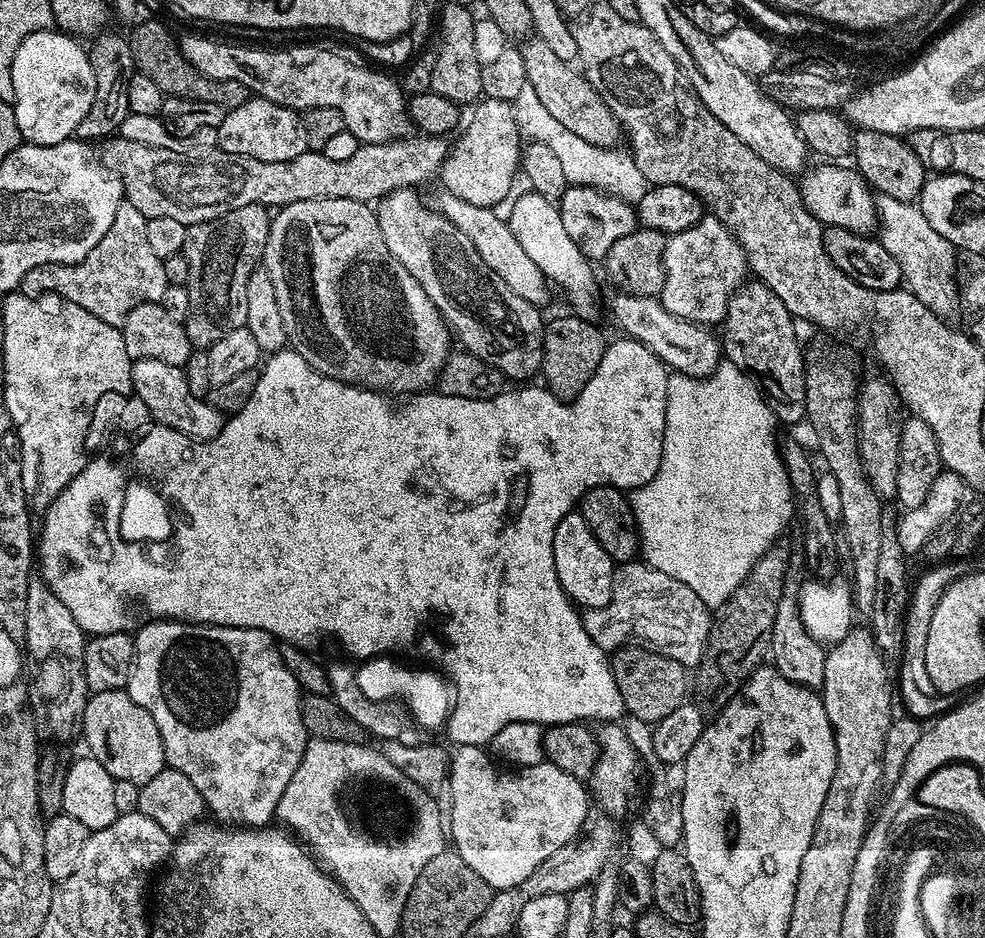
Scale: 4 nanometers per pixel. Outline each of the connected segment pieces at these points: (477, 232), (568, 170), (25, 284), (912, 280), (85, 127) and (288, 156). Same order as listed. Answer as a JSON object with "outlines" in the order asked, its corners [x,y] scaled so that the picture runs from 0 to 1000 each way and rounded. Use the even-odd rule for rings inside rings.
{"outlines":[[[[456,207],[449,208],[447,213],[446,229],[452,236],[460,239],[467,248],[475,254],[481,267],[488,273],[489,279],[498,292],[509,303],[513,303],[516,310],[528,318],[537,320],[538,323],[547,325],[552,316],[553,294],[544,286],[537,272],[530,267],[529,259],[519,248],[515,233],[507,225],[489,220],[479,220]]],[[[538,91],[530,92],[526,104],[522,109],[525,138],[533,150],[549,152],[556,156],[559,163],[568,170],[572,184],[578,197],[590,196],[606,200],[608,205],[620,205],[622,209],[630,209],[632,213],[647,215],[660,200],[658,191],[648,181],[637,161],[629,162],[628,157],[608,158],[602,154],[591,151],[587,143],[579,143],[571,130],[566,130],[554,118],[554,113],[542,100]]],[[[122,217],[120,228],[116,228],[116,237],[112,237],[112,245],[104,249],[104,258],[99,258],[99,262],[95,262],[95,267],[91,267],[83,279],[48,281],[30,288],[30,292],[26,292],[20,302],[19,310],[26,316],[60,316],[104,343],[125,346],[136,326],[160,324],[172,304],[165,287],[166,278],[156,271],[148,254],[150,237],[150,231],[136,224],[134,217]]],[[[914,213],[914,222],[891,226],[891,235],[891,255],[916,285],[922,309],[950,336],[965,338],[964,335],[975,326],[975,311],[969,303],[972,265],[944,241],[933,219],[925,214]],[[902,235],[910,235],[910,239],[902,239]]],[[[107,33],[98,37],[92,44],[88,52],[89,64],[95,75],[95,87],[97,88],[97,103],[83,130],[76,139],[76,148],[86,151],[94,151],[104,145],[110,147],[121,138],[122,131],[132,122],[132,108],[130,101],[130,83],[135,80],[134,53],[129,42],[126,43],[116,35]]],[[[254,104],[246,109],[246,113],[230,116],[226,123],[223,132],[218,133],[221,143],[219,156],[224,162],[258,168],[262,173],[294,173],[314,161],[306,120],[298,115]]]]}

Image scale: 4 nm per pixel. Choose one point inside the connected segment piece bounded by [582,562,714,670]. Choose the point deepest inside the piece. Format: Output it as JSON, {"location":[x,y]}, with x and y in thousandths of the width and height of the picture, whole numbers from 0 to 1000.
{"location":[654,644]}

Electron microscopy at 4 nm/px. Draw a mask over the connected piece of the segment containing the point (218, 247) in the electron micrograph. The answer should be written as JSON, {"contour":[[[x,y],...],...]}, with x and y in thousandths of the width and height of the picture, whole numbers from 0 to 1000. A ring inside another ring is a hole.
{"contour":[[[255,217],[234,224],[220,235],[190,240],[186,273],[192,280],[189,306],[193,326],[186,345],[215,345],[215,350],[211,350],[207,358],[221,360],[229,360],[234,352],[249,349],[251,299],[265,280],[273,238],[273,223],[267,217]],[[219,345],[223,345],[223,350],[219,350]]]}

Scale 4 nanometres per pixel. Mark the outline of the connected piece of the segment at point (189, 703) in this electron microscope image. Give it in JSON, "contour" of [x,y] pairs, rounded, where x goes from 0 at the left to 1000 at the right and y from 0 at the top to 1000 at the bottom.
{"contour":[[[155,661],[143,668],[137,675],[138,699],[134,703],[134,717],[130,724],[129,739],[140,753],[144,753],[156,765],[160,774],[160,783],[164,783],[166,792],[166,809],[170,818],[184,822],[193,829],[197,840],[207,853],[207,860],[212,867],[216,866],[218,873],[230,876],[236,881],[247,881],[249,883],[264,883],[275,880],[280,870],[280,860],[287,843],[298,828],[298,823],[307,812],[309,801],[315,788],[309,767],[305,760],[307,749],[307,735],[288,704],[284,699],[284,691],[278,679],[265,670],[235,670],[228,665],[197,665],[185,661]]]}

